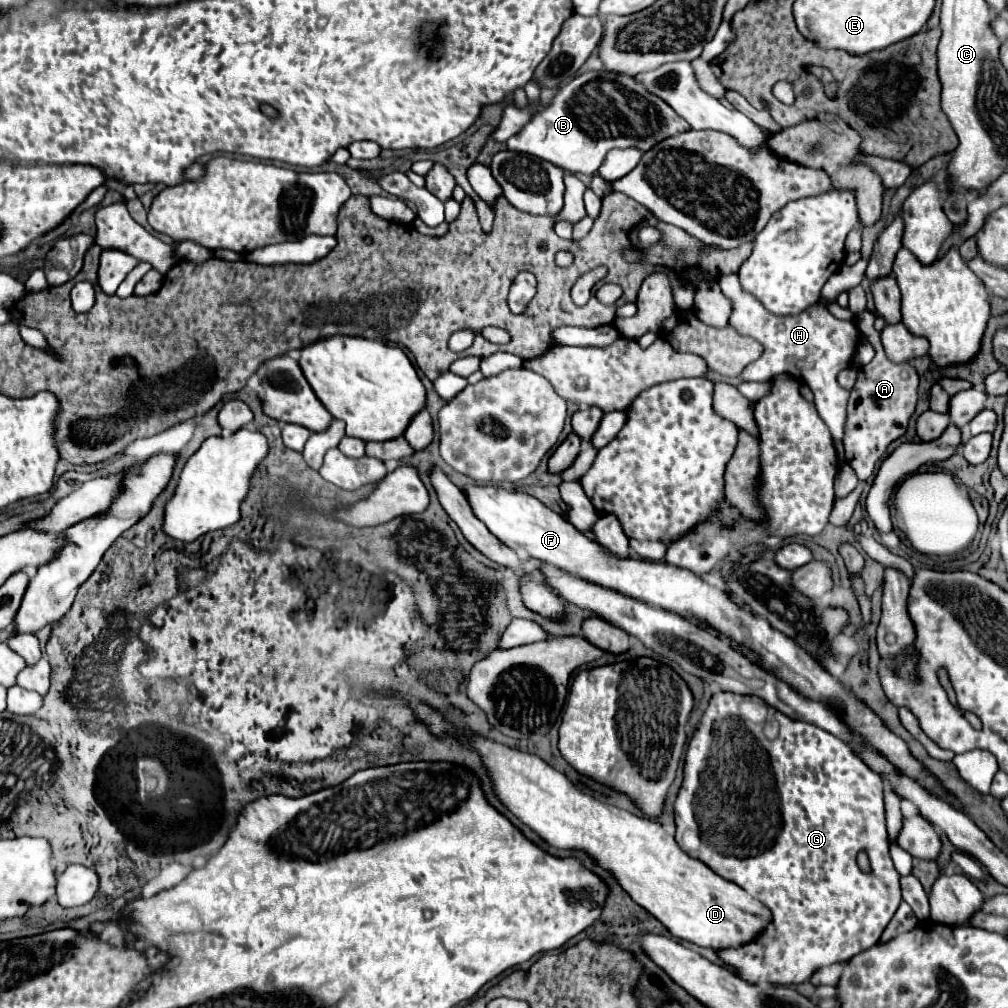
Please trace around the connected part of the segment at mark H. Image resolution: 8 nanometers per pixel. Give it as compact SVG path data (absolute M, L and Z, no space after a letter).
M725 275L719 279L719 285L723 293L733 301L733 313L729 323L741 333L757 339L765 351L763 355L751 363L741 373L741 379L745 381L769 381L775 375L791 375L795 379L805 381L813 395L815 395L815 407L829 427L833 439L843 439L843 425L847 415L847 403L849 391L841 389L837 383L837 373L847 369L851 365L855 347L859 343L859 329L855 321L841 321L833 317L823 303L813 303L807 307L807 311L801 311L799 315L771 315L753 295L741 289L737 275Z

